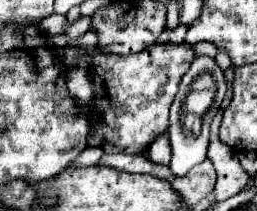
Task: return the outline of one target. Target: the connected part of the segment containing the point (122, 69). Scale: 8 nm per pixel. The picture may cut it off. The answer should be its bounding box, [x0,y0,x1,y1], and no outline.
[88,44,194,152]

